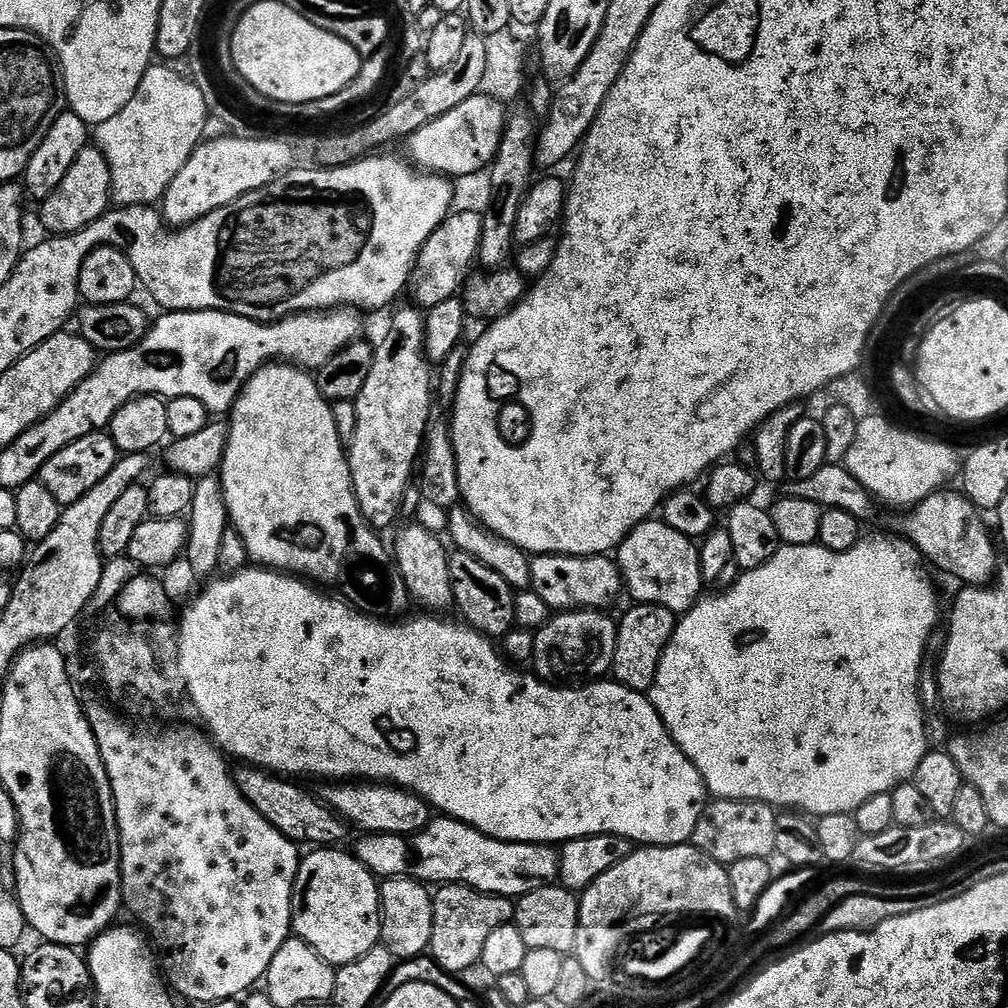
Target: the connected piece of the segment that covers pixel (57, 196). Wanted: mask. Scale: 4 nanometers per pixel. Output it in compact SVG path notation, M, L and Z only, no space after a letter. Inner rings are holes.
M95 146L86 147L82 150L82 154L78 154L74 166L70 166L70 174L62 178L58 190L54 190L54 194L50 194L39 205L40 220L44 223L45 233L65 236L82 230L109 211L111 200L112 179L109 167L106 166L106 158Z

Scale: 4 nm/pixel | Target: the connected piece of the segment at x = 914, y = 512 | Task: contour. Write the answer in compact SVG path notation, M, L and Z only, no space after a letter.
M941 490L927 496L921 504L905 511L900 520L899 535L913 540L915 551L925 561L941 568L948 576L961 580L964 586L984 586L993 579L998 570L996 552L992 546L994 536L988 533L986 525L980 521L981 513L973 506L968 497L959 491Z

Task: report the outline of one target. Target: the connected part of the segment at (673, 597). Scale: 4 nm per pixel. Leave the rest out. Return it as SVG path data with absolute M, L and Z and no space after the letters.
M653 518L640 523L618 547L616 561L624 579L625 589L637 604L657 604L666 606L666 610L671 612L683 614L696 605L703 593L699 547L691 537L680 534L663 520Z

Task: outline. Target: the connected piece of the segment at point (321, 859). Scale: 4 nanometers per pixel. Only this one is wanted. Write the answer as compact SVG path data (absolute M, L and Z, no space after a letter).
M320 846L303 857L292 891L292 930L326 962L349 964L381 943L380 884L351 851Z

